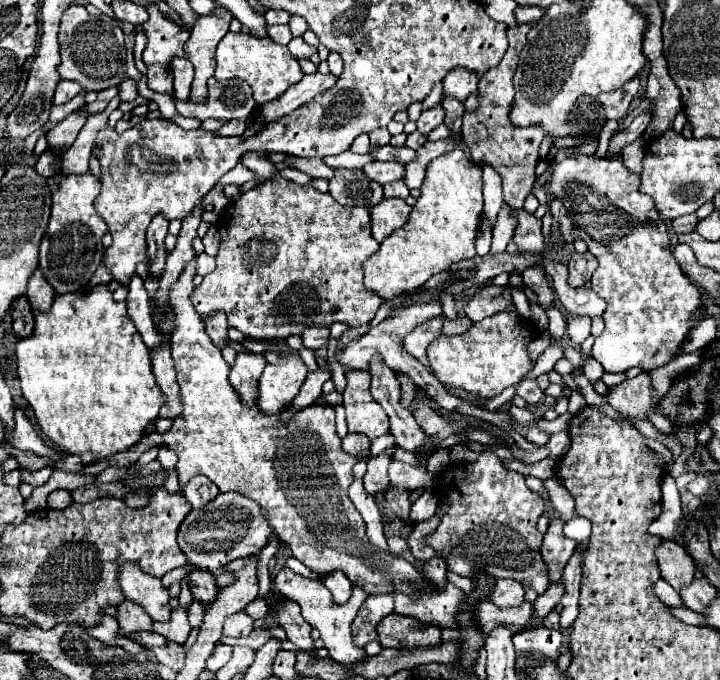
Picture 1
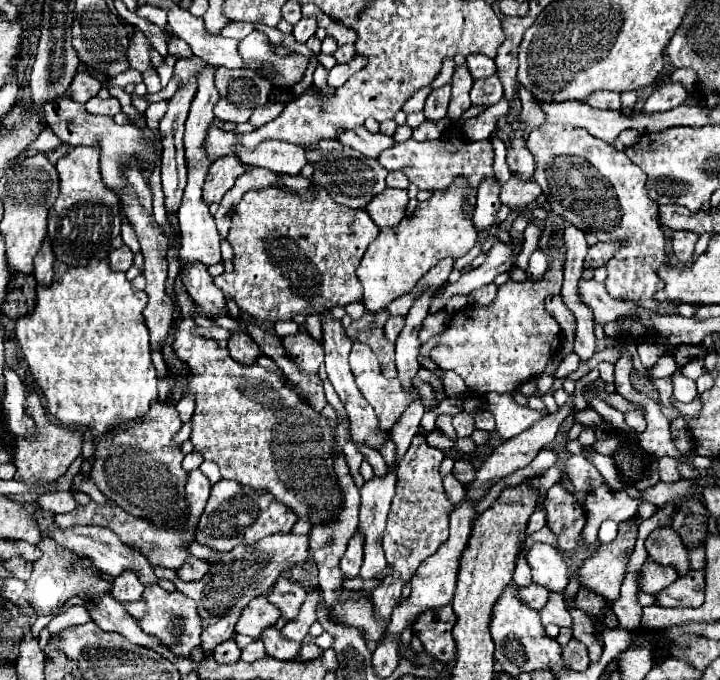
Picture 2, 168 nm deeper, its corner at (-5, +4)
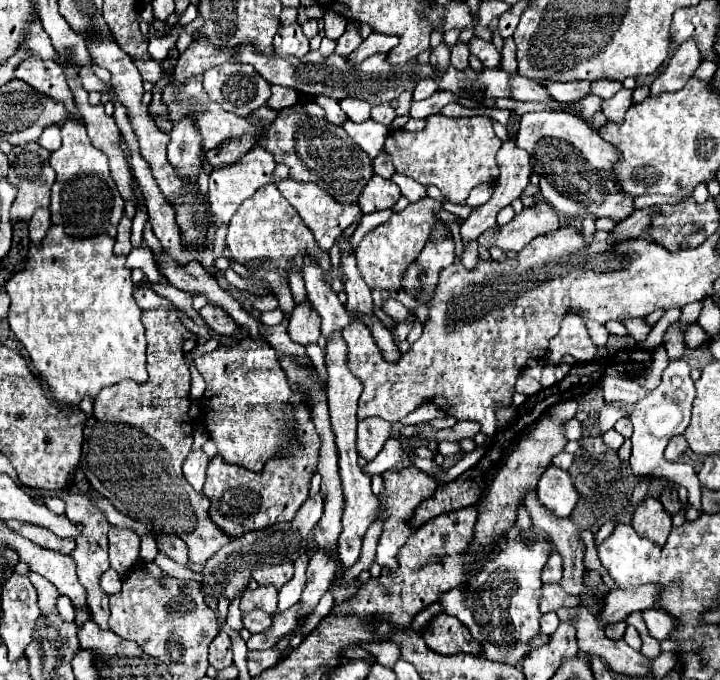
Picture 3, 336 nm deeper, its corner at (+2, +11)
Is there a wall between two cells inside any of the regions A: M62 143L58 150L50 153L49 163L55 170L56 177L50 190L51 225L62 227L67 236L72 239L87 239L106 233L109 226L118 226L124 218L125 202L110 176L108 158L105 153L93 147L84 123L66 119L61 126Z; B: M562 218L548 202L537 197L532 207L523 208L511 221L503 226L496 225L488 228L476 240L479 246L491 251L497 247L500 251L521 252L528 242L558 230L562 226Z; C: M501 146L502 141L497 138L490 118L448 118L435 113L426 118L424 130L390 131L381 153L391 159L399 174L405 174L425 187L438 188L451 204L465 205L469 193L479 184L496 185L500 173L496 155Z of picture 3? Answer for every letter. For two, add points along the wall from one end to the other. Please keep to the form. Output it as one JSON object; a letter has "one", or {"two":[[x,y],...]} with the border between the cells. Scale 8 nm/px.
{"A":"one","B":"one","C":"one"}

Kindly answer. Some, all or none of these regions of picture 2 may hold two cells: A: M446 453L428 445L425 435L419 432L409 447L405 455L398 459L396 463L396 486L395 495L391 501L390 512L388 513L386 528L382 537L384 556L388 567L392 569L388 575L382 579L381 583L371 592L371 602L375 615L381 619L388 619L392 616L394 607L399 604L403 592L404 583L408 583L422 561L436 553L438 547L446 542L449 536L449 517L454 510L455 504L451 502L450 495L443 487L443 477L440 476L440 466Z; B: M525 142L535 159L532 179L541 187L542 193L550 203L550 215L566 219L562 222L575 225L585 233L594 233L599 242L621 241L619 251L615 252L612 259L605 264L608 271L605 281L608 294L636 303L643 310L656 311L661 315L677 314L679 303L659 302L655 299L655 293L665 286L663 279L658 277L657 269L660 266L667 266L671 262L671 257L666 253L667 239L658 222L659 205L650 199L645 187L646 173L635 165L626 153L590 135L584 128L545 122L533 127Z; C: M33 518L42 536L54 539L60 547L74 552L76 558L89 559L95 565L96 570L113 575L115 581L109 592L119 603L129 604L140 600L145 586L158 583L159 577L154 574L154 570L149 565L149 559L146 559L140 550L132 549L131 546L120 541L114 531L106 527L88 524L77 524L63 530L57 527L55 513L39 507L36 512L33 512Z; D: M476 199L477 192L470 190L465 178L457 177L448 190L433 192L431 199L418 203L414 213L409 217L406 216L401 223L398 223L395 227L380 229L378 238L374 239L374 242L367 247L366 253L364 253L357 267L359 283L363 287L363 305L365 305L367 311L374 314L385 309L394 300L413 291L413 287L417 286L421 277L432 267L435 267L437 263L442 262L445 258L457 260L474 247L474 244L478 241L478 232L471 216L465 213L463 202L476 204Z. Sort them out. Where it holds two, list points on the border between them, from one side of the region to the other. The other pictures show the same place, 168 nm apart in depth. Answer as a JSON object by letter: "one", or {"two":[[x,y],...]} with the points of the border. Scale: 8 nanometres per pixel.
{"A":"one","B":"one","C":{"two":[[115,577],[123,570],[128,569],[145,585]]},"D":"one"}

